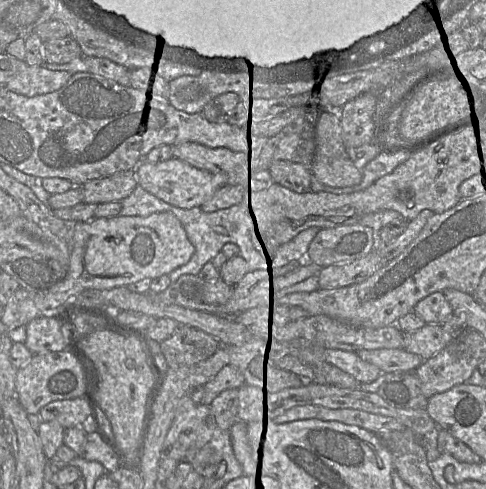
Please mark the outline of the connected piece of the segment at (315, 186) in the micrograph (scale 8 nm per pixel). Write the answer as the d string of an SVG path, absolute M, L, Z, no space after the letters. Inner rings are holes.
M366 93L348 101L339 110L325 110L317 113L315 120L315 155L311 164L313 174L311 191L330 192L333 194L352 193L352 187L362 178L364 166L355 167L347 151L349 144L358 146L373 143L374 113L378 101L378 94ZM332 187L345 187L332 188Z

